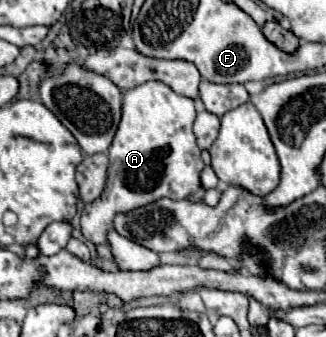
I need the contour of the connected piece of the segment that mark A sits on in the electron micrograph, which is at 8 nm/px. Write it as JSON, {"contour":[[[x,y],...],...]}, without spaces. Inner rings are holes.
{"contour":[[[148,81],[144,85],[138,85],[136,89],[128,89],[124,93],[124,103],[122,103],[122,121],[116,131],[116,137],[108,149],[108,179],[102,195],[88,203],[80,215],[80,225],[82,233],[86,239],[92,243],[106,243],[106,233],[112,227],[112,217],[116,213],[126,213],[136,207],[148,205],[152,201],[158,201],[160,197],[170,197],[170,199],[186,199],[194,191],[200,189],[200,173],[204,169],[200,149],[196,145],[192,125],[196,119],[196,109],[194,101],[188,97],[182,97],[174,93],[170,87],[166,87],[160,81]]]}

